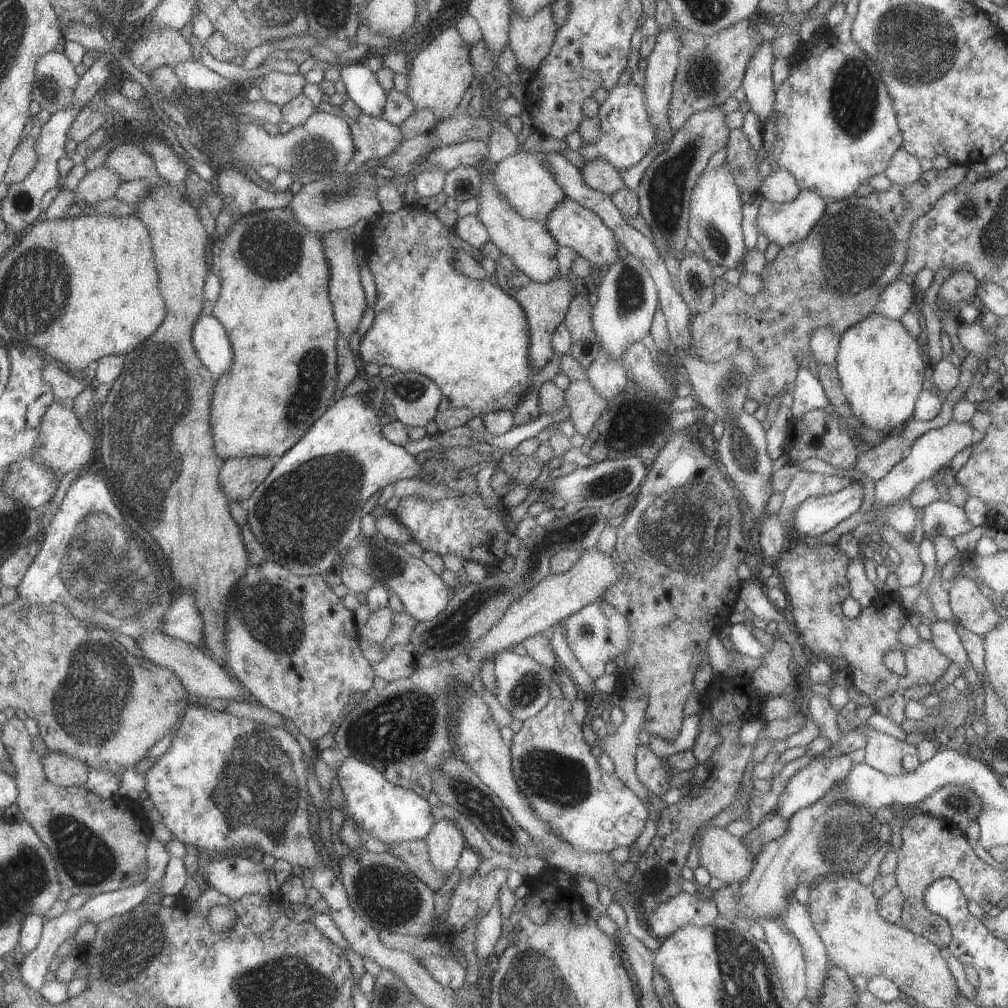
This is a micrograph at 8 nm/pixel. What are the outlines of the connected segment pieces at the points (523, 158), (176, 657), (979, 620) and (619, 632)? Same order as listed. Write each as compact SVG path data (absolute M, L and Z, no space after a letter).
M518 150L513 156L507 155L506 158L499 160L495 163L495 170L493 170L493 184L497 192L509 202L513 210L517 210L521 218L543 223L545 216L549 216L549 212L553 210L553 206L557 206L557 202L565 198L563 190L555 184L549 170L541 164L539 153Z
M155 630L155 632L147 632L143 638L136 640L136 644L144 653L144 657L155 662L155 664L159 664L159 666L163 666L163 668L173 670L191 695L198 698L209 698L209 700L218 698L259 704L257 698L243 682L240 682L235 676L231 676L228 670L221 666L215 658L211 658L211 656L208 656L197 646L189 644L189 642L173 638L162 632L162 630Z
M955 574L947 595L953 616L972 634L984 638L1002 620L991 600L980 592L978 584L963 574Z
M599 601L583 606L581 610L577 610L575 614L571 614L569 618L563 620L562 625L565 627L565 640L569 650L575 656L577 663L583 668L592 680L599 679L604 674L604 666L609 660L621 657L621 652L629 650L629 626L627 620L609 605L602 605Z

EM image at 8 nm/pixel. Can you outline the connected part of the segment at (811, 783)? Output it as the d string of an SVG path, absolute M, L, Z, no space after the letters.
M848 755L835 758L813 758L809 766L788 778L784 790L777 796L774 814L788 820L797 812L816 802L837 782L845 779L853 762Z

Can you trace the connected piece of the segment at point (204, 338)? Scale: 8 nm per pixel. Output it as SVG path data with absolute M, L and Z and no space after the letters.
M202 314L193 332L194 346L201 362L218 379L235 364L235 350L225 326L213 314Z

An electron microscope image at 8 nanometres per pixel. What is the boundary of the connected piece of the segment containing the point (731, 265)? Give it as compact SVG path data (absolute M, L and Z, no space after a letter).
M722 164L718 168L704 168L703 172L699 174L699 178L695 180L695 186L691 190L689 200L689 214L688 214L688 236L697 242L699 253L709 263L713 263L719 270L735 269L739 260L743 259L746 252L743 235L741 232L741 206L744 199L733 182L729 170Z

